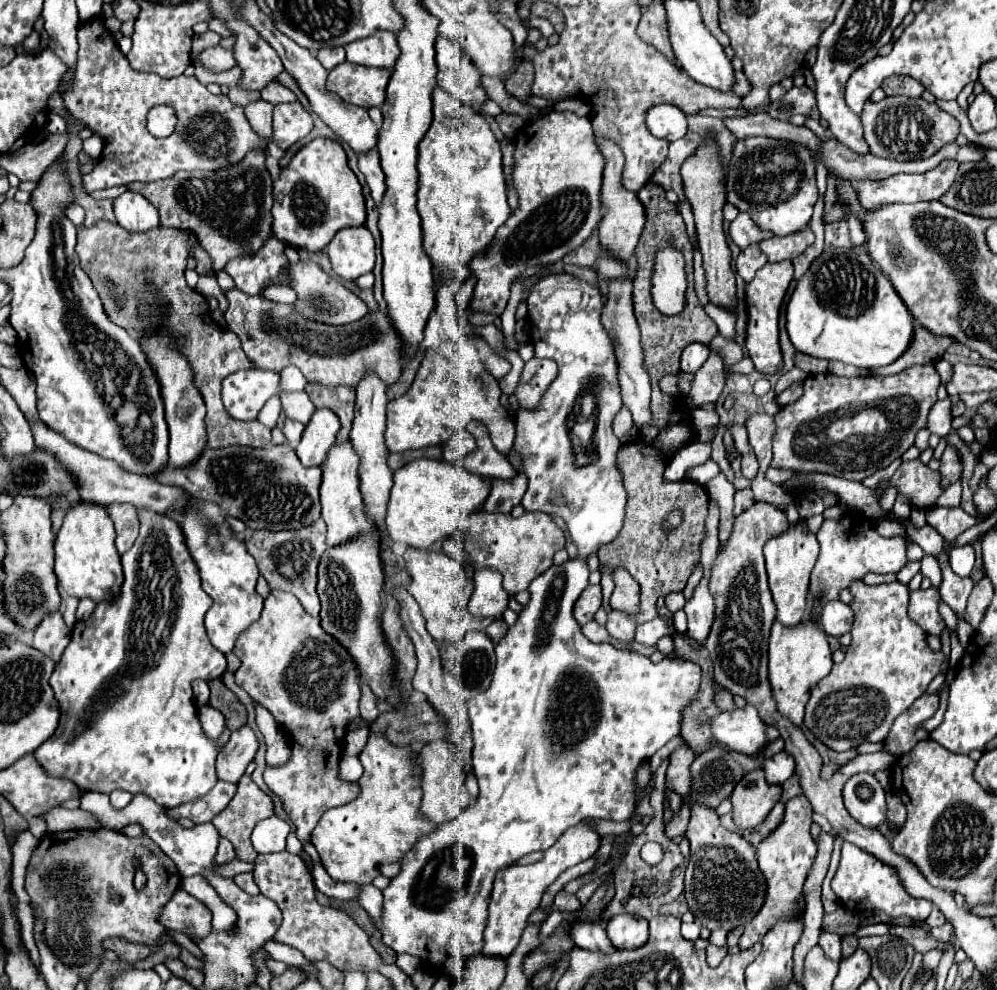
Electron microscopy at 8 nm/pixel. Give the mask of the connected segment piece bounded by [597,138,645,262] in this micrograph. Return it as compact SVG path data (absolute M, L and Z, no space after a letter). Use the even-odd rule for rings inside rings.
M597 138L597 144L601 146L601 152L607 160L607 166L605 166L605 174L603 174L603 190L601 190L601 198L603 198L603 220L599 224L599 240L601 244L613 254L617 256L619 260L633 260L631 254L637 246L637 240L645 228L645 206L641 204L639 196L631 190L627 190L623 184L621 184L621 174L623 174L623 168L625 166L625 156L621 152L621 148L617 144L613 144L611 140L605 140L605 138Z

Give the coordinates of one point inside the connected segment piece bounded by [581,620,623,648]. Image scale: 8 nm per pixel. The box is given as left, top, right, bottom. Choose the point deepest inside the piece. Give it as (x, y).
(595, 633)

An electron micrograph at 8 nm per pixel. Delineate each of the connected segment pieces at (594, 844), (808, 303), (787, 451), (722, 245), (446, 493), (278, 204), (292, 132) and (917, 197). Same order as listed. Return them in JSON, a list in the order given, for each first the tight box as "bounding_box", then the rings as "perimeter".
[{"bounding_box":[483,824,599,956],"perimeter":[[[577,824],[569,828],[557,844],[553,844],[549,850],[543,852],[543,858],[535,864],[519,866],[513,864],[509,868],[503,868],[495,876],[493,892],[491,892],[491,902],[489,902],[489,918],[487,918],[487,928],[485,928],[485,946],[483,952],[489,956],[509,956],[515,946],[519,944],[521,932],[527,924],[527,916],[539,908],[541,896],[545,894],[545,888],[557,880],[557,876],[565,870],[565,866],[575,866],[587,858],[591,858],[599,848],[599,834],[589,826],[589,824]]]},{"bounding_box":[787,248,913,368],"perimeter":[[[825,248],[797,282],[787,304],[787,332],[795,348],[809,356],[881,368],[893,364],[911,346],[913,314],[867,252]]]},{"bounding_box":[771,364,941,482],"perimeter":[[[933,364],[913,366],[895,376],[883,378],[841,378],[831,372],[811,374],[803,382],[803,396],[793,404],[783,406],[774,417],[771,466],[791,472],[825,472],[861,482],[877,470],[887,468],[915,442],[917,430],[927,426],[927,412],[937,400],[939,384],[941,378]]]},{"bounding_box":[681,142,737,314],"perimeter":[[[707,142],[703,148],[699,148],[681,168],[683,176],[683,186],[685,186],[685,196],[691,202],[693,214],[695,214],[695,226],[697,226],[697,238],[703,254],[703,268],[705,268],[705,278],[707,278],[707,296],[709,302],[715,306],[721,306],[729,310],[731,314],[737,314],[737,286],[735,286],[735,276],[731,270],[731,250],[725,242],[723,234],[723,204],[725,204],[725,192],[723,192],[723,168],[721,160],[717,154],[717,146]]]},{"bounding_box":[387,460,489,548],"perimeter":[[[413,460],[399,468],[393,476],[395,484],[391,488],[391,498],[387,506],[387,532],[393,542],[405,542],[407,546],[413,548],[431,548],[437,540],[443,540],[445,536],[451,536],[457,530],[457,522],[465,516],[469,516],[473,510],[481,508],[489,496],[489,484],[477,476],[469,474],[463,468],[453,468],[449,462],[439,462],[439,460]]]},{"bounding_box":[273,138,365,252],"perimeter":[[[317,138],[303,146],[273,184],[273,234],[293,248],[323,252],[345,226],[365,224],[365,200],[339,142]]]},{"bounding_box":[273,104,313,150],"perimeter":[[[277,104],[273,108],[273,142],[281,150],[289,150],[297,140],[305,138],[311,128],[313,118],[301,104]]]},{"bounding_box":[853,160,957,208],"perimeter":[[[945,160],[945,164],[939,164],[937,168],[925,172],[925,174],[899,174],[899,178],[885,178],[885,180],[853,180],[853,188],[859,194],[859,200],[863,208],[877,208],[881,204],[913,204],[921,200],[939,200],[947,190],[949,184],[953,184],[957,174],[957,160]]]}]

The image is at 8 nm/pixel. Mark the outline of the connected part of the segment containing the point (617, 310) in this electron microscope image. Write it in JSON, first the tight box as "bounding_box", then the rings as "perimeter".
{"bounding_box":[601,280,651,426],"perimeter":[[[611,280],[609,282],[609,298],[603,308],[601,322],[605,330],[609,332],[611,340],[615,342],[615,356],[619,362],[619,384],[621,384],[621,396],[623,404],[631,410],[633,420],[637,426],[645,426],[651,420],[649,410],[649,398],[651,398],[651,386],[649,386],[649,374],[643,368],[643,356],[639,346],[639,326],[633,316],[633,280]]]}

